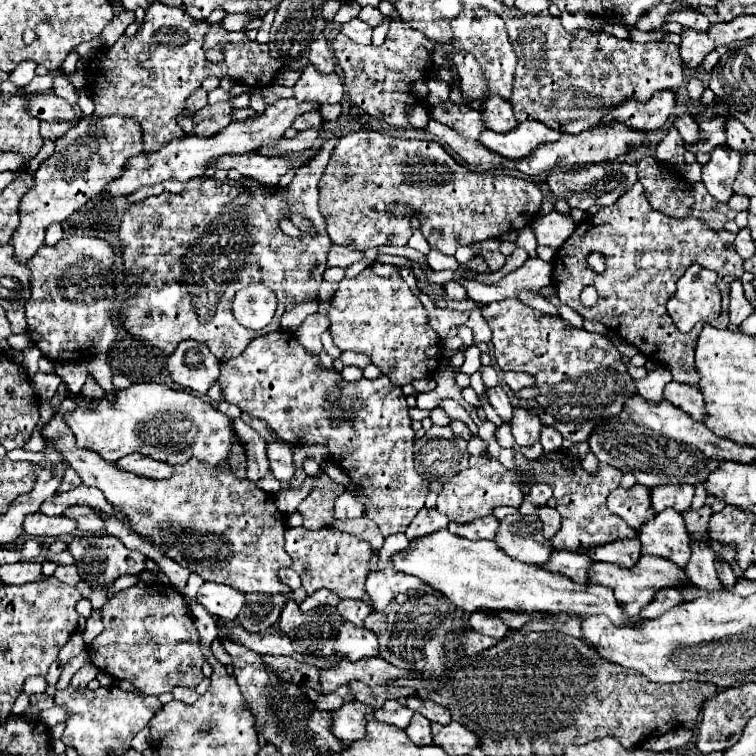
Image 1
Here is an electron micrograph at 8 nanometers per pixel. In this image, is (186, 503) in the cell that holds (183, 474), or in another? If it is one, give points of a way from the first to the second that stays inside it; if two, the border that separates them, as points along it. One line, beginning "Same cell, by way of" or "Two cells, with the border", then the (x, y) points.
Same cell, by way of (193, 505)

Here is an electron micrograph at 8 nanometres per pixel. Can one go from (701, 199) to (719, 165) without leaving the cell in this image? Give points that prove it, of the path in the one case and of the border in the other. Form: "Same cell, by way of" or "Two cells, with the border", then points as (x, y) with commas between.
Two cells, with the border (702, 182), (704, 182), (708, 193), (720, 203), (727, 203), (735, 194)

